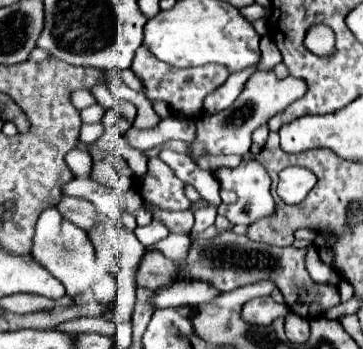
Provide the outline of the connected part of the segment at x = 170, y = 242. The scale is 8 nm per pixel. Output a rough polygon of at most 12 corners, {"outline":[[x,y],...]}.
{"outline":[[168,235],[146,247],[171,259],[184,259],[190,247],[188,235]]}

